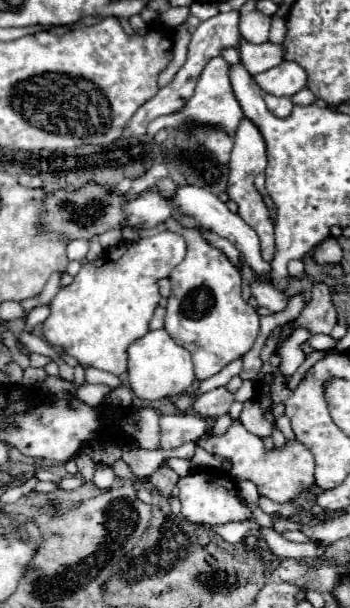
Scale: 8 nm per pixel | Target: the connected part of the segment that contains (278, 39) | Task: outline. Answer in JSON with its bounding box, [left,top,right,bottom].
[271,17,287,43]

